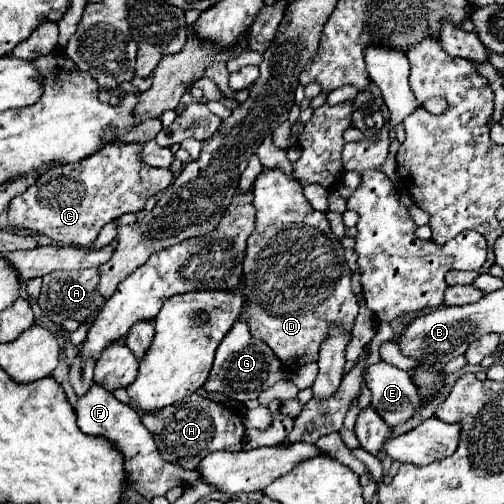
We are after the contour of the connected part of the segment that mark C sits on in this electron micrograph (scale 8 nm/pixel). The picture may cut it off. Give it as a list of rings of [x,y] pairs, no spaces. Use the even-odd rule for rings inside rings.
[[[113,143],[77,163],[55,165],[9,203],[11,227],[47,235],[59,245],[89,247],[103,225],[125,213],[139,213],[151,195],[171,185],[173,173],[141,163],[139,151],[141,145],[137,143]]]

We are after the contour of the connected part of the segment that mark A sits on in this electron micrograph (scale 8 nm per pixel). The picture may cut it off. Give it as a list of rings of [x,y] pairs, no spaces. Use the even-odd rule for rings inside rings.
[[[77,269],[77,271],[55,271],[53,275],[43,277],[43,289],[39,297],[39,307],[43,315],[53,323],[63,323],[65,319],[75,319],[83,323],[93,313],[99,313],[105,305],[105,297],[99,295],[97,283],[99,283],[99,269]],[[61,275],[61,279],[57,279]]]

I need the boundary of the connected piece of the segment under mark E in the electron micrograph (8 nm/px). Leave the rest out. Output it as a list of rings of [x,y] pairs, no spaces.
[[[385,361],[369,365],[365,383],[371,391],[371,407],[391,427],[409,421],[421,407],[421,395],[409,373]]]

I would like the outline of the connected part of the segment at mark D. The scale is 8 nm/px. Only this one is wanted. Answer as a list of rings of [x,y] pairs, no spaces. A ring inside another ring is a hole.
[[[263,169],[253,183],[253,207],[257,209],[255,231],[247,239],[247,251],[243,261],[243,271],[247,279],[245,291],[247,299],[245,317],[251,329],[251,335],[263,339],[273,353],[287,365],[287,369],[303,367],[311,361],[317,361],[317,353],[331,325],[339,323],[345,329],[353,329],[353,321],[359,313],[357,297],[351,289],[351,271],[345,263],[343,247],[333,235],[325,213],[315,211],[303,195],[301,183],[285,175],[281,169]]]

